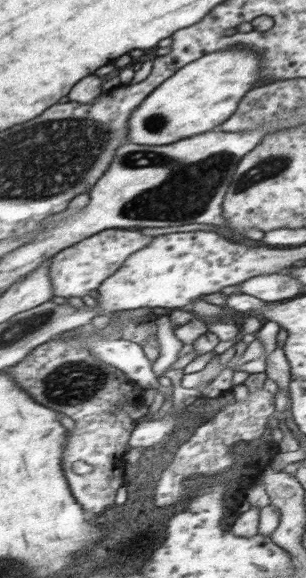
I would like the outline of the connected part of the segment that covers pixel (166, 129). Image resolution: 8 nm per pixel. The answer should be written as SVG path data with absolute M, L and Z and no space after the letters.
M231 47L228 51L212 52L193 60L176 71L176 74L166 79L155 88L151 94L136 107L128 117L128 141L132 144L170 144L210 131L226 122L238 110L239 103L245 94L258 82L260 70L263 70L262 56L252 52L250 48Z

